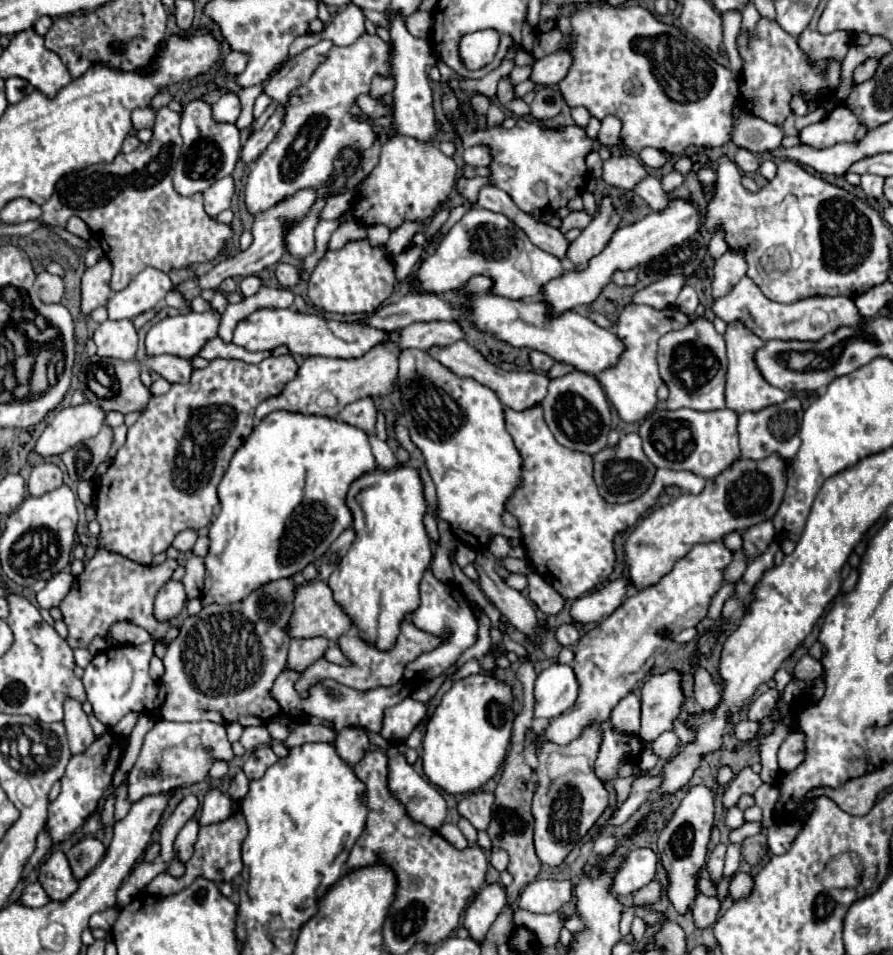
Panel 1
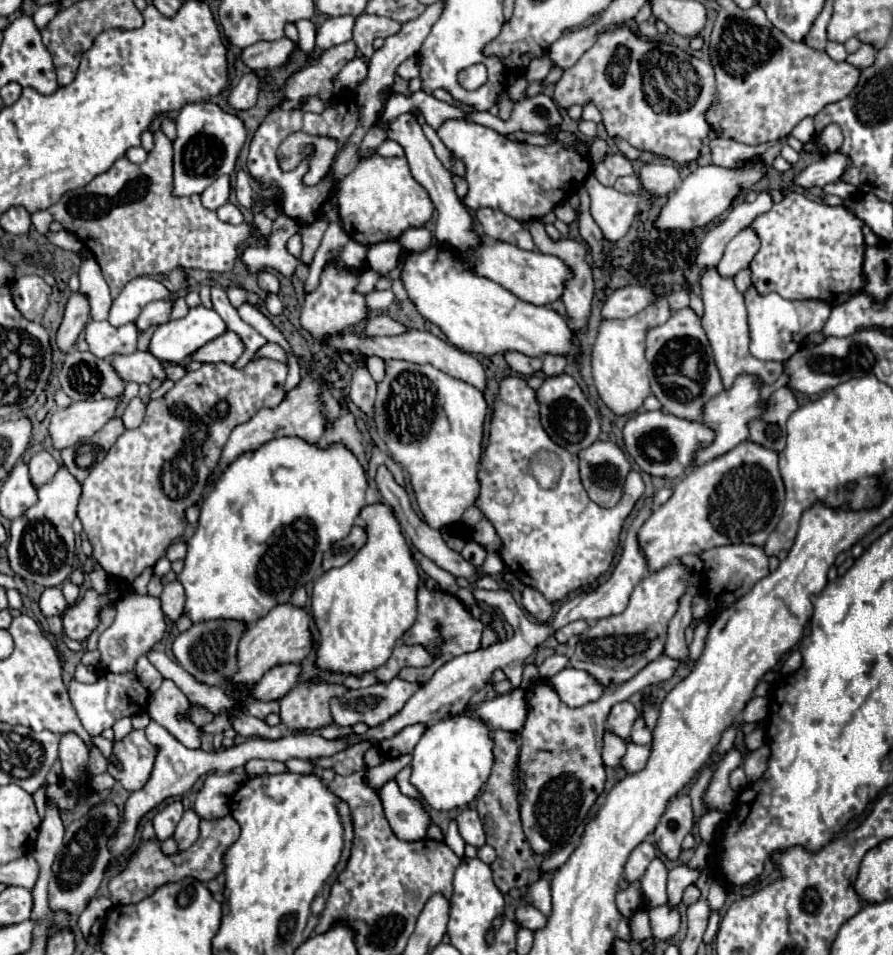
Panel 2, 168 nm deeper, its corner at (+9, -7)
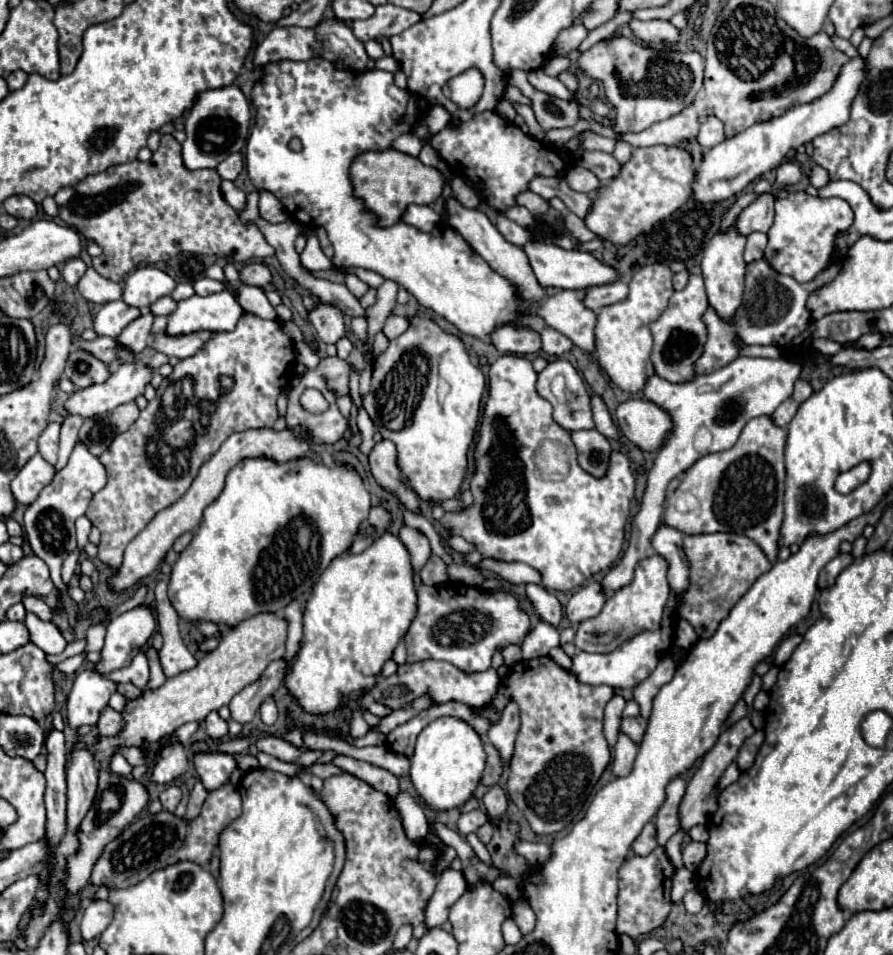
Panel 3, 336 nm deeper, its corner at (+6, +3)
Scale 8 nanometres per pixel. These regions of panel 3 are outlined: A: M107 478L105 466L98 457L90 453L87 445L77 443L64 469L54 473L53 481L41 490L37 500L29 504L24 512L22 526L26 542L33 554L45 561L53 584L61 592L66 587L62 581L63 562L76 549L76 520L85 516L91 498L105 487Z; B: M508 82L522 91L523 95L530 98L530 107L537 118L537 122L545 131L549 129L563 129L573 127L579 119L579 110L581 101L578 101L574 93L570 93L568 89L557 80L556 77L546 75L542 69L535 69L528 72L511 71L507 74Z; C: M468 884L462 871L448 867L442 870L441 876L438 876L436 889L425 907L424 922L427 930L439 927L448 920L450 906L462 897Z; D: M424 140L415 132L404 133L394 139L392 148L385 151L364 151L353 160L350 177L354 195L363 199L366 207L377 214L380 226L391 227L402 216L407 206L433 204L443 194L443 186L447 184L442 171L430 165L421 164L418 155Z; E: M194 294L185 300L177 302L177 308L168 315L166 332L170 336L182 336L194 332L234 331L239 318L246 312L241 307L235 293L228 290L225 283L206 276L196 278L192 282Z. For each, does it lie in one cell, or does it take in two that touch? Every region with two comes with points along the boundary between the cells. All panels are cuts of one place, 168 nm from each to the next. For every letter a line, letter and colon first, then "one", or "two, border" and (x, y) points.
A: one
B: two, border (527, 72), (528, 82), (538, 90), (543, 90), (559, 98), (576, 98)
C: one
D: two, border (392, 148), (405, 153), (417, 158)
E: two, border (227, 290), (223, 289), (206, 295), (193, 294)

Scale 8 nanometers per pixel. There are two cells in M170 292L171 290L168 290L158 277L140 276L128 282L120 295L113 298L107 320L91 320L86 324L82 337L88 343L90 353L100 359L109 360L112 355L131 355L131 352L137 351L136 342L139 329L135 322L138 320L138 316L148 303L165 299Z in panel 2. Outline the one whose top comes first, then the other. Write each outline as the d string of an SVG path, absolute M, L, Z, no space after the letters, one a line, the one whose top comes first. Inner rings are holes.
M136 277L124 286L118 297L113 298L107 321L113 327L135 323L148 303L165 299L170 292L158 277Z
M91 320L86 324L82 337L92 355L109 360L112 355L131 355L131 352L137 351L138 333L135 323L113 327L107 320Z

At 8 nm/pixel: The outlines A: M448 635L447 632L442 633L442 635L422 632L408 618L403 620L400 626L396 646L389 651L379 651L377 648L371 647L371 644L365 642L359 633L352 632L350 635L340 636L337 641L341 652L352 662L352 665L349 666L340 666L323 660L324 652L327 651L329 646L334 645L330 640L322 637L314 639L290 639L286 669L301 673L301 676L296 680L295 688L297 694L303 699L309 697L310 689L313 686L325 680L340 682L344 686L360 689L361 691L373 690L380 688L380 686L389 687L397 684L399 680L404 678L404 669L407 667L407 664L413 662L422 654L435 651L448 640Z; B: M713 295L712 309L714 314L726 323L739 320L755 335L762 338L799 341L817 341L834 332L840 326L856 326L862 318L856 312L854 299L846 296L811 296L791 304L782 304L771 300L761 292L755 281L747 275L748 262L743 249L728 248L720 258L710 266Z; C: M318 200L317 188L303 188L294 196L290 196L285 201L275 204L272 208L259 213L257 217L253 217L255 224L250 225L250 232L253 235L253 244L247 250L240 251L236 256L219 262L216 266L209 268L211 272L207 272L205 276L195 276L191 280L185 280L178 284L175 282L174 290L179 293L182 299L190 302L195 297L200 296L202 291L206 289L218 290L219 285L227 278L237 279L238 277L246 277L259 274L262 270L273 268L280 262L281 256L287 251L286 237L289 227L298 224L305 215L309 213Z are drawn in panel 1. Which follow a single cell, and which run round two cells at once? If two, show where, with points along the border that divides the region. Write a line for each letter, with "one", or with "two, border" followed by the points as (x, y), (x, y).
A: two, border (322, 660), (313, 662), (301, 673)
B: two, border (745, 274), (726, 293), (712, 300)
C: one

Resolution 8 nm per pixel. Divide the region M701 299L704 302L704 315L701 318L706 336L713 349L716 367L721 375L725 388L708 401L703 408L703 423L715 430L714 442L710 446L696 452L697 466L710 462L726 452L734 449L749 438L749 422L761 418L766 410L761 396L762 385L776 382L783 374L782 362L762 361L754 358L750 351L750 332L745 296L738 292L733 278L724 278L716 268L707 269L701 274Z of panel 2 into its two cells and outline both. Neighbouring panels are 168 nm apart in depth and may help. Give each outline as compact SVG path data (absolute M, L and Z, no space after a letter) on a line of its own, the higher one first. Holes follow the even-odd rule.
M711 268L701 274L699 282L702 287L701 299L704 302L704 315L701 322L713 349L716 367L724 388L733 387L735 379L742 375L754 376L762 385L776 382L783 374L782 362L762 361L751 354L745 296L738 292L733 278L721 277L716 268Z
M742 375L735 379L733 387L722 390L708 401L703 408L703 423L714 428L715 438L710 446L696 452L697 466L710 462L711 459L718 458L719 455L724 455L740 443L746 442L749 438L749 422L761 418L767 408L766 405L760 407L760 404L764 405L760 396L761 386L762 383L754 376Z

